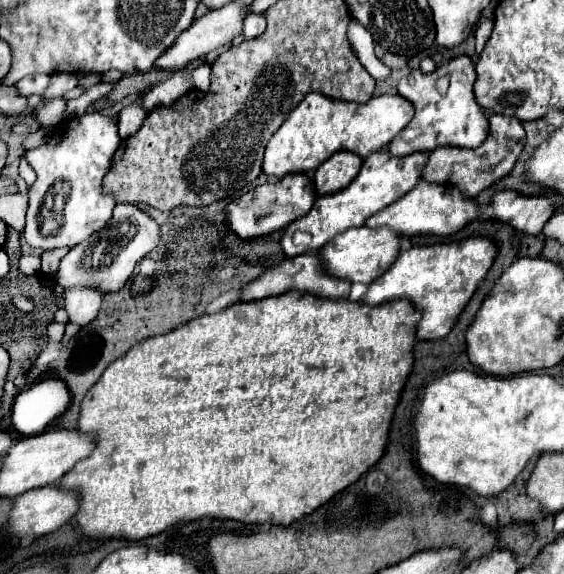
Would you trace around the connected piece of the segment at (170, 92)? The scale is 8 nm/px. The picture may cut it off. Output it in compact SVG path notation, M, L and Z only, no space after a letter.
M195 59L193 65L177 71L175 75L171 75L167 81L155 85L147 95L141 97L145 111L151 111L159 105L171 105L175 99L179 99L181 95L185 95L189 89L193 89L193 83L187 79L187 73L195 67L199 67L203 63L203 59Z

